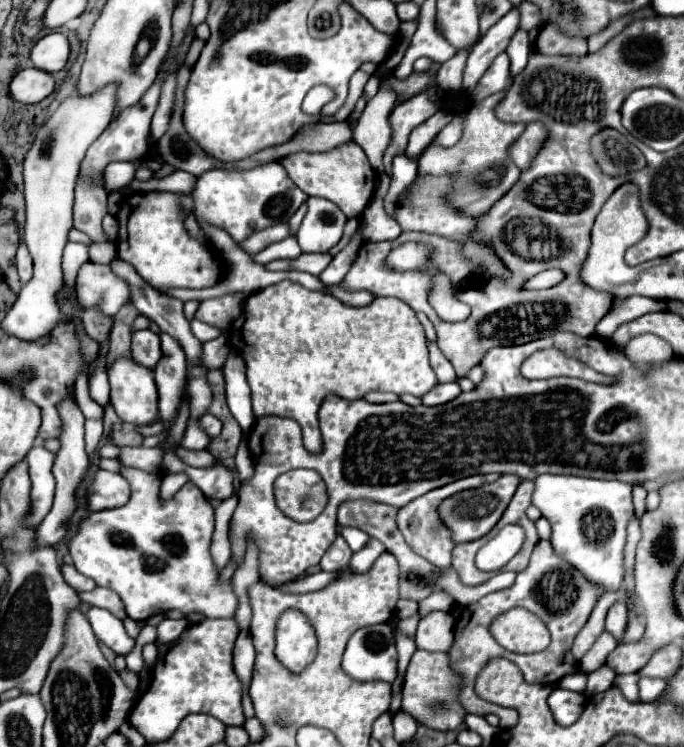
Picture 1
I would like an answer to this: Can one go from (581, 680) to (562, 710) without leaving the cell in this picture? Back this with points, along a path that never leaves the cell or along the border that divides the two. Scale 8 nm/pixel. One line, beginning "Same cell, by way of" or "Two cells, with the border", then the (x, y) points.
Two cells, with the border (557, 685), (561, 689), (566, 689), (569, 691), (574, 691), (575, 693), (582, 693), (585, 695)

